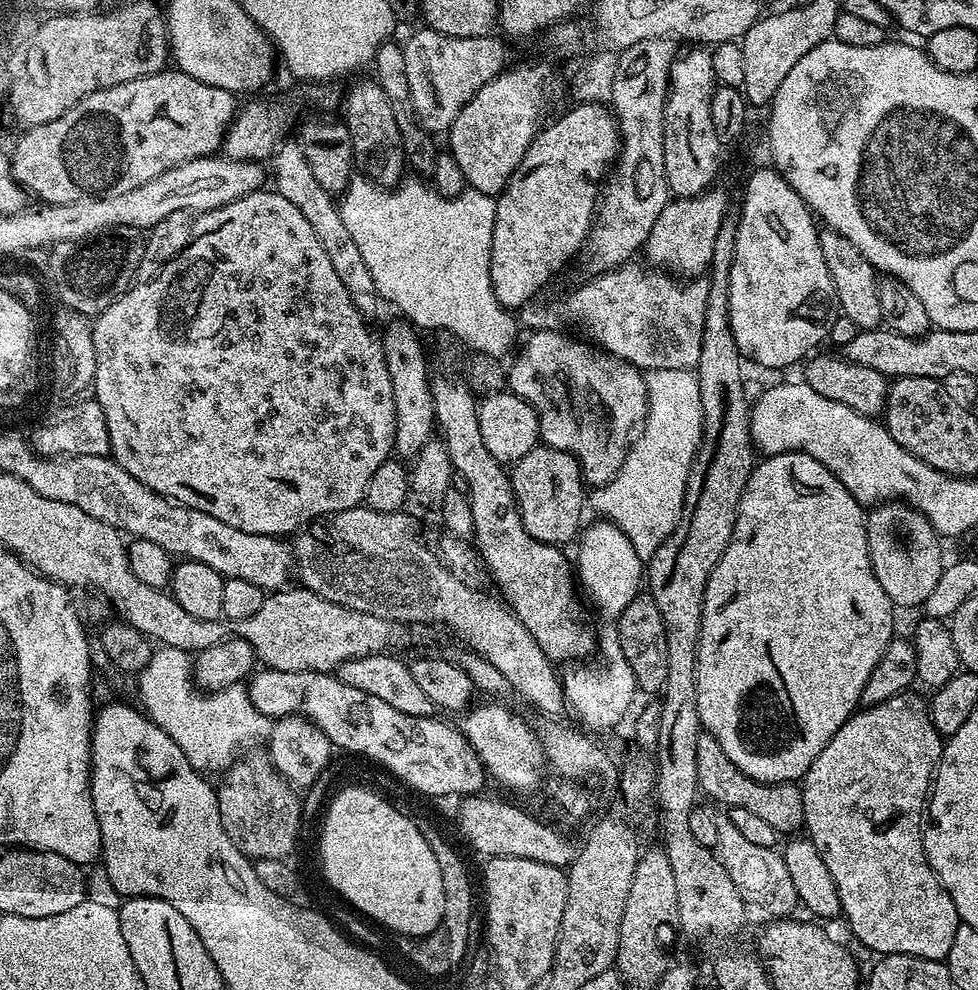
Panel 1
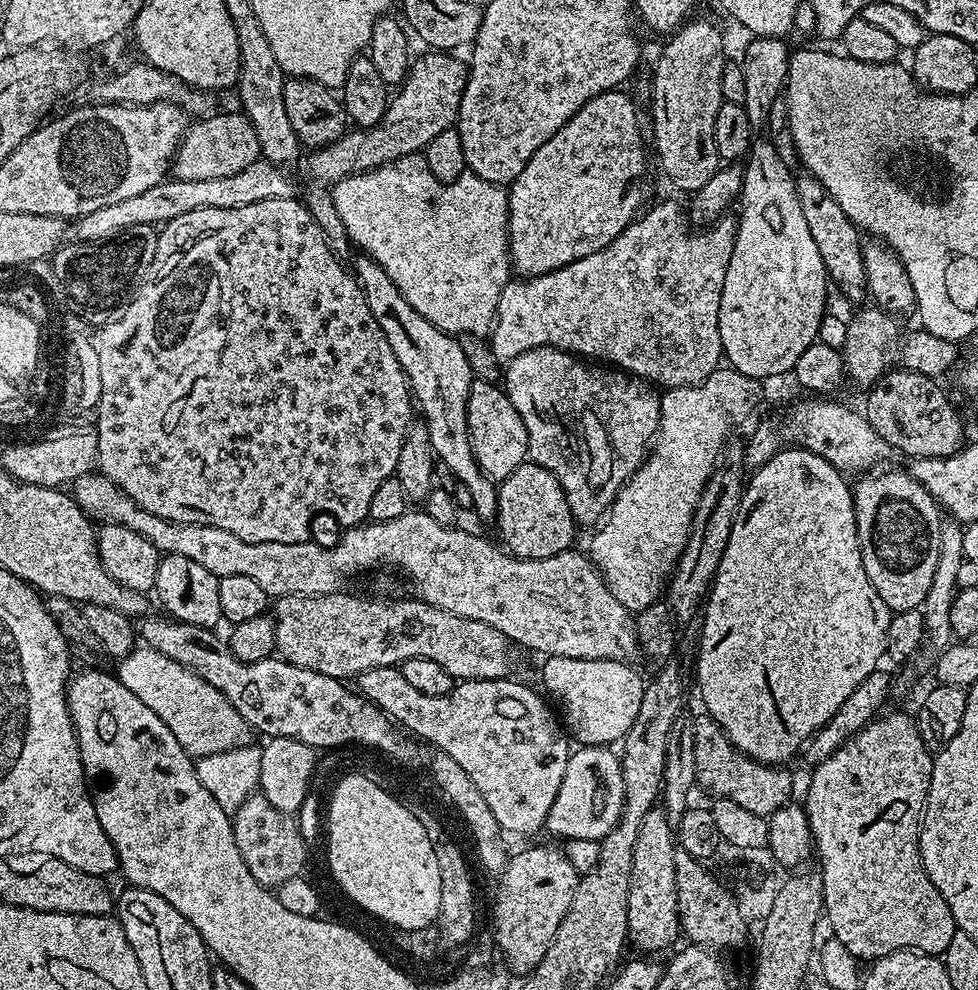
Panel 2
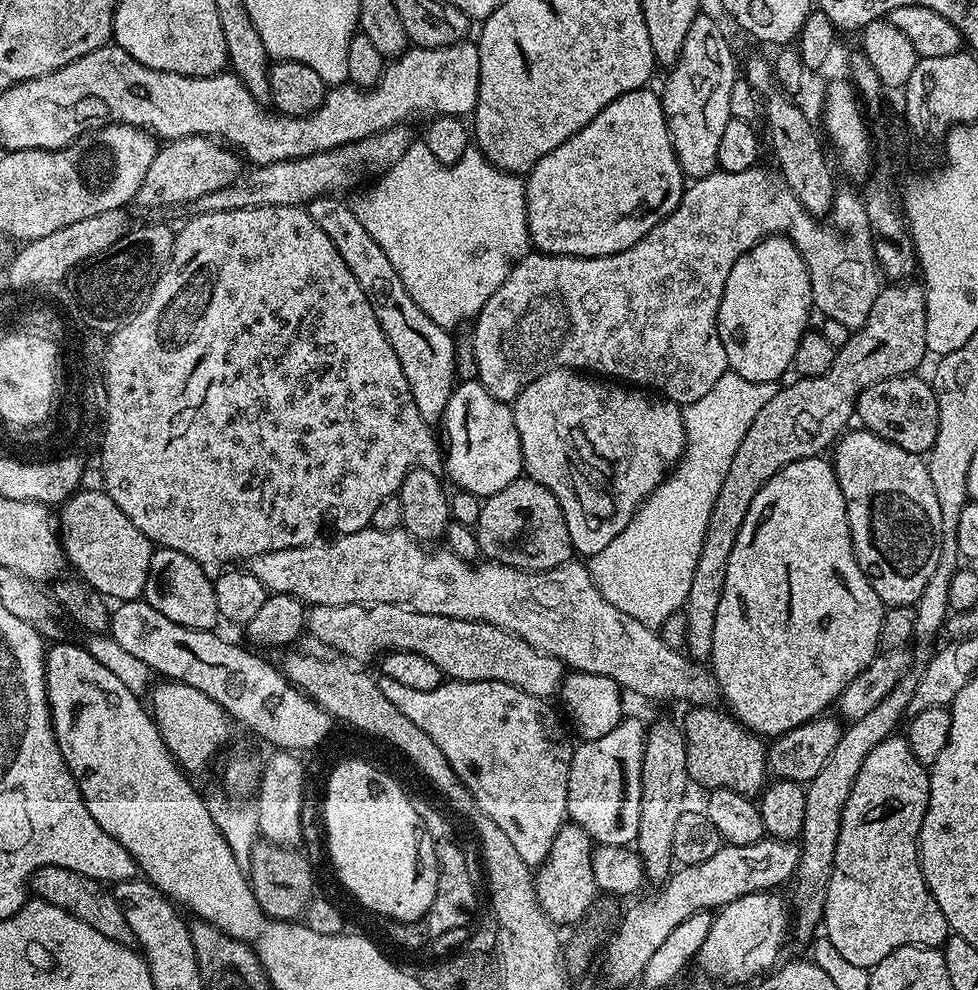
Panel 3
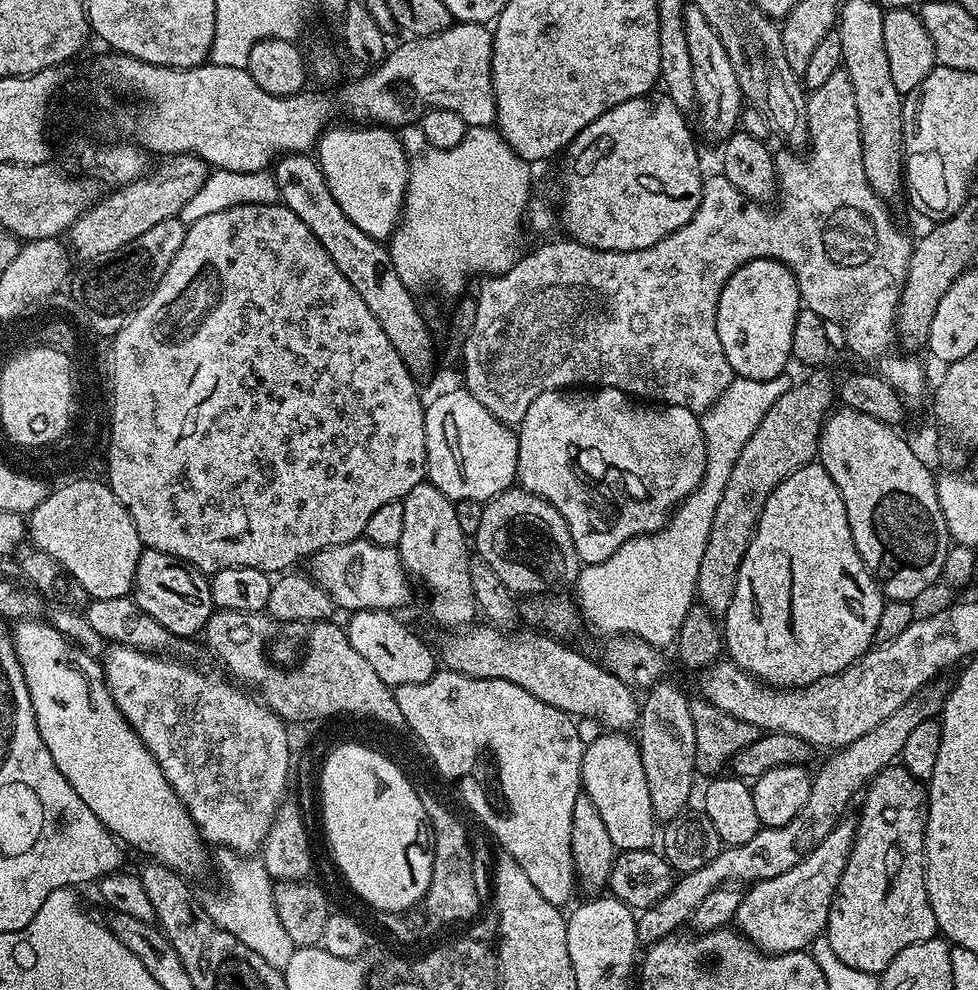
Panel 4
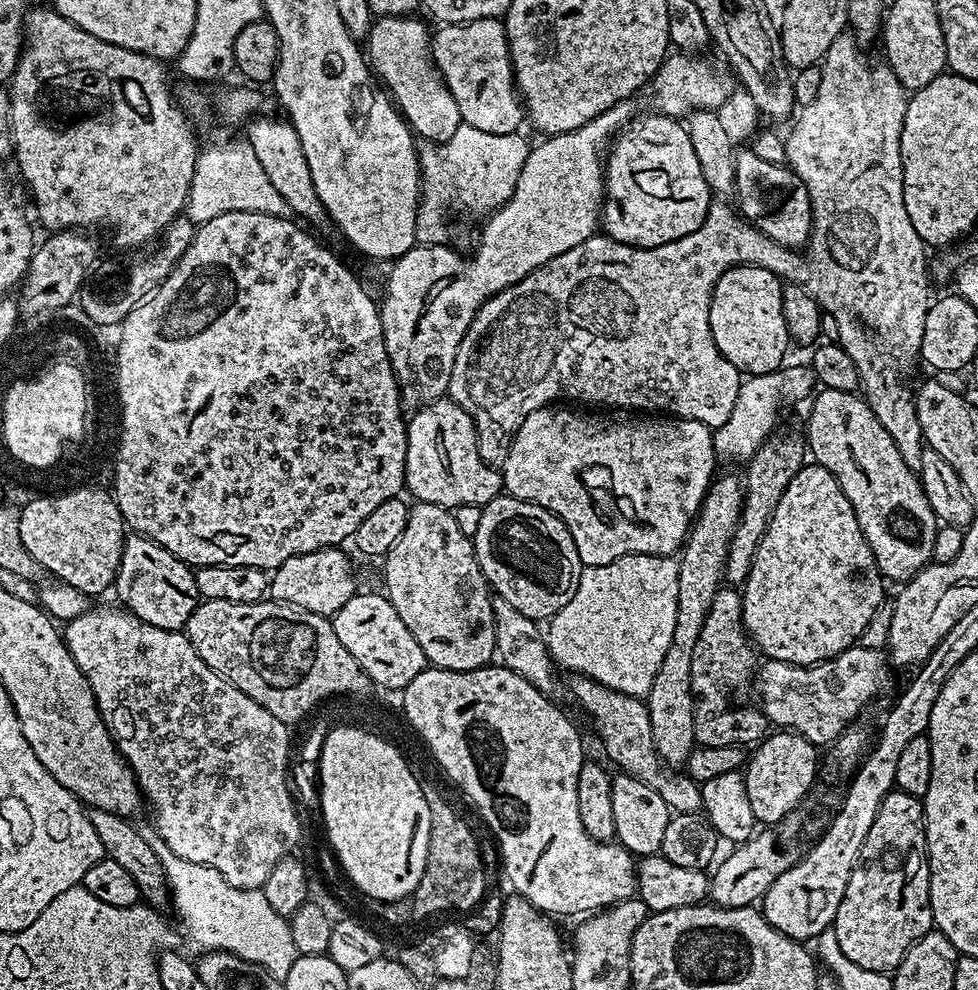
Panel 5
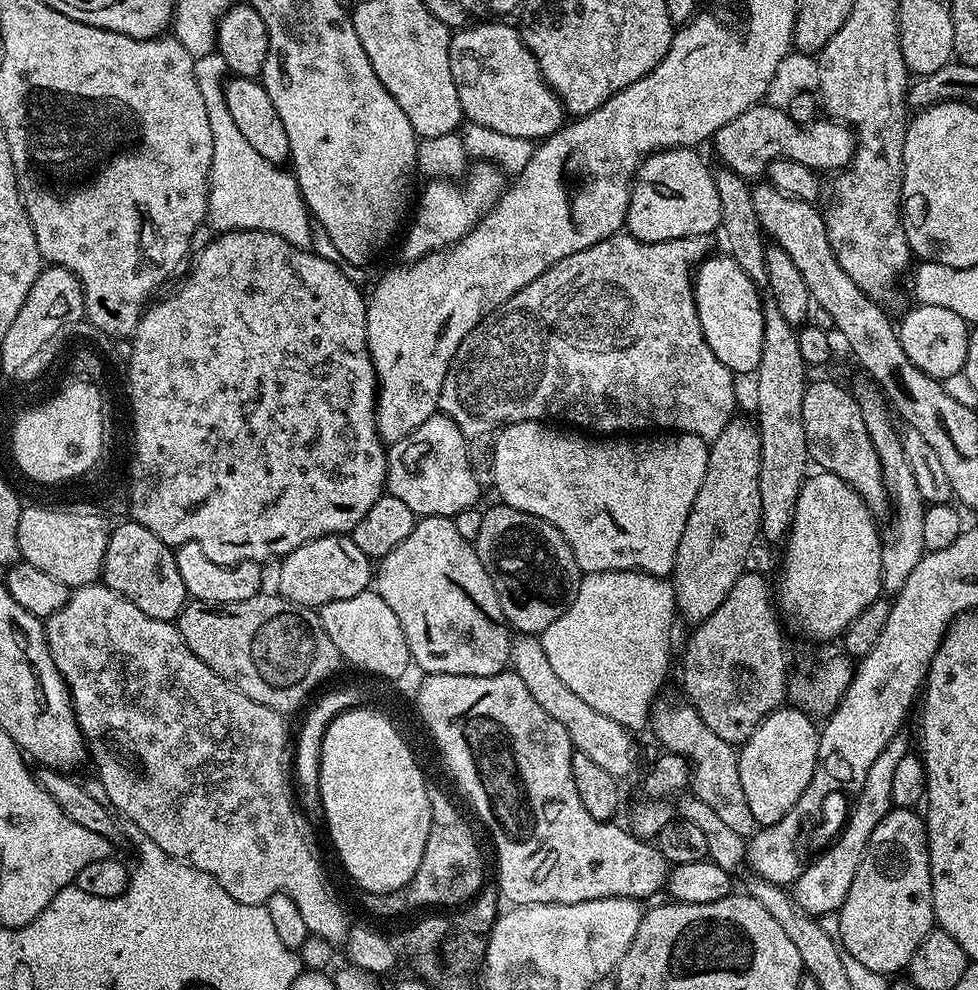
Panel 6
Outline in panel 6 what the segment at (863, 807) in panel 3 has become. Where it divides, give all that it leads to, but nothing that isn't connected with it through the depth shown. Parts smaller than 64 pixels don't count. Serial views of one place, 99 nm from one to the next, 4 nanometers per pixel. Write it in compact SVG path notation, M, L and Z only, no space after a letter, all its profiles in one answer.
M893 807L892 811L886 814L886 818L882 818L882 822L878 822L878 826L874 826L874 834L870 834L870 842L866 846L862 862L854 874L854 882L850 882L850 890L846 894L844 904L840 907L838 913L840 917L838 943L841 949L853 955L862 966L866 966L867 970L881 972L883 974L891 974L890 972L896 972L892 974L903 973L912 960L914 950L918 950L921 942L934 930L936 915L932 909L932 879L930 878L930 862L928 861L928 830L925 817L921 813L919 816L918 813L919 811L910 808Z

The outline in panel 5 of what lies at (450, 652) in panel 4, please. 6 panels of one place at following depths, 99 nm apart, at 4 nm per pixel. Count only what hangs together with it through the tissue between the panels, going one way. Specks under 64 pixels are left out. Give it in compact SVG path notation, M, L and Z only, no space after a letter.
M573 675L572 680L572 696L593 716L592 720L596 728L597 734L602 740L604 750L607 756L618 766L618 770L634 777L636 780L646 784L648 788L652 788L658 792L661 798L664 799L667 806L673 813L692 813L699 811L703 804L701 802L701 787L695 780L690 779L686 774L681 775L681 778L670 778L663 767L660 757L654 750L653 734L650 727L650 716L647 705L643 699L637 696L624 695L621 692L610 690L608 687L602 686L598 682L594 682L588 676Z

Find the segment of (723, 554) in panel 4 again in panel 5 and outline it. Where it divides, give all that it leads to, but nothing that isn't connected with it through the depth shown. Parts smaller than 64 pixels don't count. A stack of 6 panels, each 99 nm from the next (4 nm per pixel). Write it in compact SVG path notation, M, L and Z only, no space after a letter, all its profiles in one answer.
M779 432L764 441L743 469L744 505L740 511L740 520L736 523L734 538L730 538L730 550L726 554L723 579L725 585L742 586L746 582L752 559L758 550L758 542L762 542L762 534L766 534L768 523L774 514L774 506L778 506L778 498L782 498L790 478L794 478L794 474L798 474L798 470L806 463L805 437L796 432Z

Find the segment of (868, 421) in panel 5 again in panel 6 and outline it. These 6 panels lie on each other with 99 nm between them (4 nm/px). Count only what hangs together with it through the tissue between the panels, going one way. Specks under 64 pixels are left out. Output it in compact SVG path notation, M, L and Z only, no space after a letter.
M813 379L802 398L802 426L806 426L806 446L811 463L817 469L842 478L866 502L874 514L889 507L888 493L884 490L882 466L870 442L864 421L865 409L843 388L832 380Z

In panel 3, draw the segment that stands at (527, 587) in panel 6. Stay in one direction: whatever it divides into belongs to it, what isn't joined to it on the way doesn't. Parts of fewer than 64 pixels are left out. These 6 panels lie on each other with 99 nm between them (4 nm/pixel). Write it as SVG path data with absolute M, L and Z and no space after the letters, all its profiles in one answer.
M526 474L521 475L519 480L510 482L506 490L498 490L498 494L487 497L481 503L480 517L474 526L474 531L481 553L489 561L505 564L511 568L520 568L523 572L545 572L567 564L574 556L570 530L566 530L566 518L558 506L558 498L554 498L554 494L546 490L546 486L534 482Z

